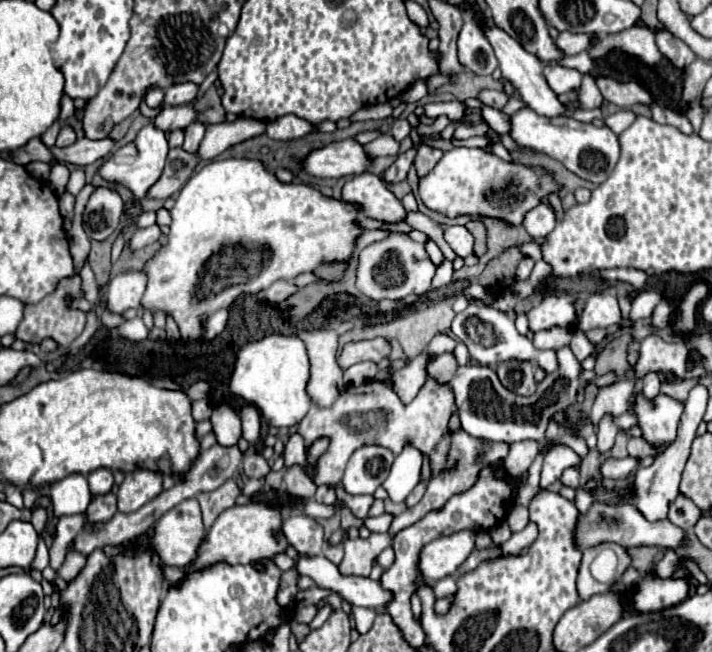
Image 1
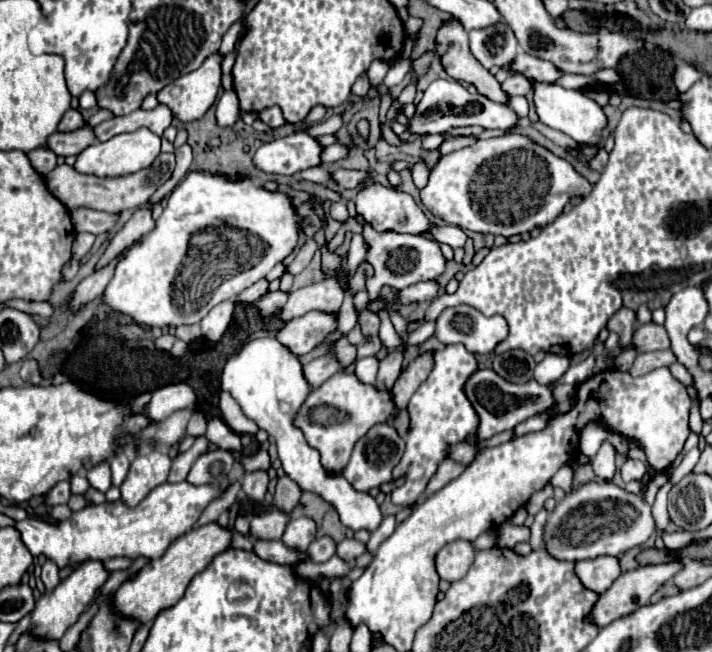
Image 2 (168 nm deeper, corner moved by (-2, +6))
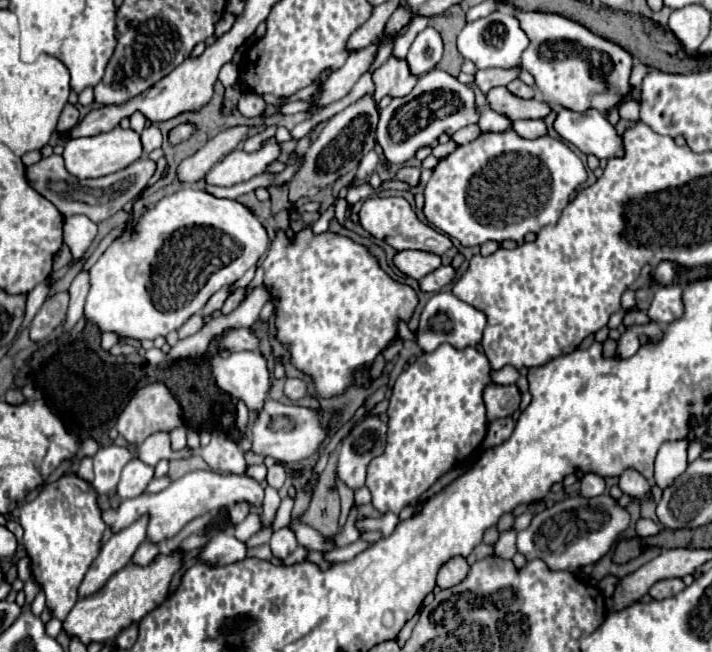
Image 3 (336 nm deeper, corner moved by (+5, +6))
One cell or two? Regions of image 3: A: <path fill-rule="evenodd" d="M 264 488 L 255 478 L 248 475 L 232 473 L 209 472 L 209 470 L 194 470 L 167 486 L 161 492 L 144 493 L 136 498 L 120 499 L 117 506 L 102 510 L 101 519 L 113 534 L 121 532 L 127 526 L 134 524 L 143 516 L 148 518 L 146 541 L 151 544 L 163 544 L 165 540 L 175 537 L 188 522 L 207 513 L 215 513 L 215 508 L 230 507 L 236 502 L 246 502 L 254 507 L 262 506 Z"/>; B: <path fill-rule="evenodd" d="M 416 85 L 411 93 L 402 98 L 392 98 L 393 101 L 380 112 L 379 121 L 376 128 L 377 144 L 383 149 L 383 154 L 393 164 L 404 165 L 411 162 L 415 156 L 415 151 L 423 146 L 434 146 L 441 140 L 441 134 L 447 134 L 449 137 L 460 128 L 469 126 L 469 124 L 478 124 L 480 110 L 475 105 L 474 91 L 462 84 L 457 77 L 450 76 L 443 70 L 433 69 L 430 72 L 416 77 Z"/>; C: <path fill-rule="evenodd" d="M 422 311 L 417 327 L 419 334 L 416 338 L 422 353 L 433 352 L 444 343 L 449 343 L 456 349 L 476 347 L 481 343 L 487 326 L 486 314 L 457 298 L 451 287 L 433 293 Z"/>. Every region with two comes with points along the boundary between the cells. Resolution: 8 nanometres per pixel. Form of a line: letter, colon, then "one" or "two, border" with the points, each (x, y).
A: one
B: one
C: one

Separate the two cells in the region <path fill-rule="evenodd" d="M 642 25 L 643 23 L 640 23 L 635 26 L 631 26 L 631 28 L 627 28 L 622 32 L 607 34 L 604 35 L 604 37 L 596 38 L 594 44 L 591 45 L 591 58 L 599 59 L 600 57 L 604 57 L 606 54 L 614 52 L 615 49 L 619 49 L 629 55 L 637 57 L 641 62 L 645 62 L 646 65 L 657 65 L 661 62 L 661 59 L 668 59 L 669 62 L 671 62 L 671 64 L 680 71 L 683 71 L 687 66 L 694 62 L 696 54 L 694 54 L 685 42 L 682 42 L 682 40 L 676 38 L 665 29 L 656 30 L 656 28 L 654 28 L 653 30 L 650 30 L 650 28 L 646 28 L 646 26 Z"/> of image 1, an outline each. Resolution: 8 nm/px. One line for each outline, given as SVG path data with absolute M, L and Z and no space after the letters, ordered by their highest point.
M643 23L631 26L622 32L616 34L607 34L604 37L596 38L594 44L591 45L590 56L592 59L599 59L606 54L619 49L637 57L646 65L657 65L663 59L663 55L657 46L656 34L654 28L646 28Z
M665 29L657 30L656 40L663 57L668 59L680 71L686 69L696 59L696 54L685 42L682 42Z

